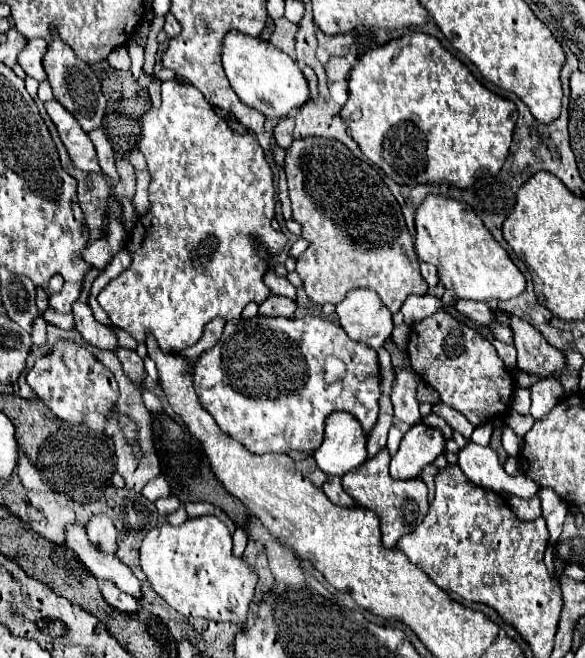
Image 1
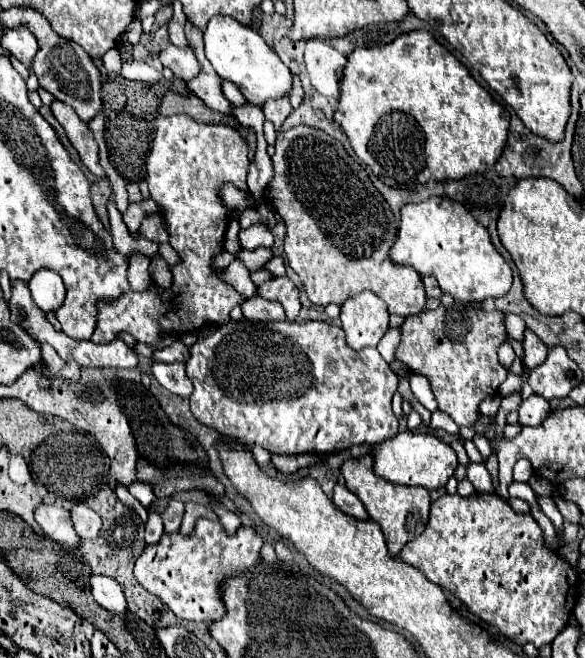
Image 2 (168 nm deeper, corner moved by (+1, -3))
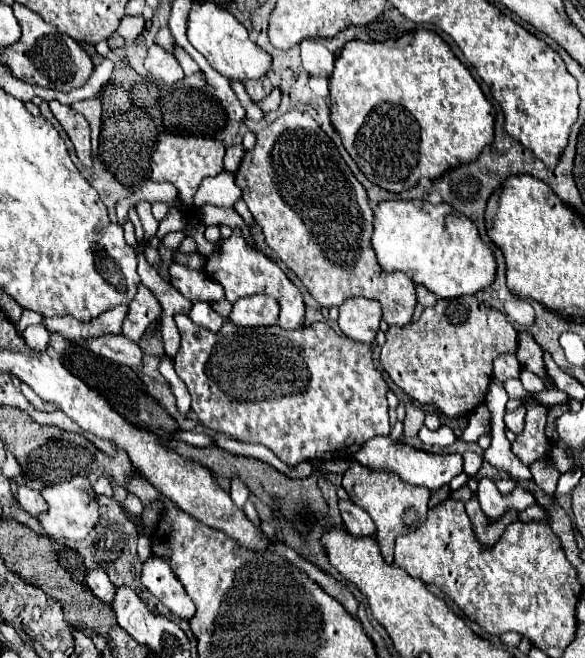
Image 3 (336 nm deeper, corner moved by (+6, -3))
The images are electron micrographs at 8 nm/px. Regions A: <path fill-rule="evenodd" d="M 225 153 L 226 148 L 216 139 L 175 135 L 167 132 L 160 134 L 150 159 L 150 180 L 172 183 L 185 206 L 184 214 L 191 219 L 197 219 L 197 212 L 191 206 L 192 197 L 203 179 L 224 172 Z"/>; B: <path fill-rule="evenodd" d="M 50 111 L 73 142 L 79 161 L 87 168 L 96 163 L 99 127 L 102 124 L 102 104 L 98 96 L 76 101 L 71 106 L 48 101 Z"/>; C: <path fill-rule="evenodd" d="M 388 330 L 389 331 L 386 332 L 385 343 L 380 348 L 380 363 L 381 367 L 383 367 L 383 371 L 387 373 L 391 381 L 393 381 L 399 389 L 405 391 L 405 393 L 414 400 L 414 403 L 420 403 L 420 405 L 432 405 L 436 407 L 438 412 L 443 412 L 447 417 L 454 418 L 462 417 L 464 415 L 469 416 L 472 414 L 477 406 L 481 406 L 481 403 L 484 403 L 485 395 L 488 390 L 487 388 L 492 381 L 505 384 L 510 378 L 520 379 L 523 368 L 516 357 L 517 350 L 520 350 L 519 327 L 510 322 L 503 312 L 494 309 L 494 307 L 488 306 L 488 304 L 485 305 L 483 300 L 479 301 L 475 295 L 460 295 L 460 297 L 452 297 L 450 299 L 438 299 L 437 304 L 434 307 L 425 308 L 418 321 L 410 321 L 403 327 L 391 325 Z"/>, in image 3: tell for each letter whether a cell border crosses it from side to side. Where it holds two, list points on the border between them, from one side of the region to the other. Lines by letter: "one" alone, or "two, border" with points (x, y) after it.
A: one
B: two, border (69, 106), (88, 122), (91, 153), (94, 157)
C: two, border (515, 354), (500, 353), (494, 359), (492, 363), (494, 380)

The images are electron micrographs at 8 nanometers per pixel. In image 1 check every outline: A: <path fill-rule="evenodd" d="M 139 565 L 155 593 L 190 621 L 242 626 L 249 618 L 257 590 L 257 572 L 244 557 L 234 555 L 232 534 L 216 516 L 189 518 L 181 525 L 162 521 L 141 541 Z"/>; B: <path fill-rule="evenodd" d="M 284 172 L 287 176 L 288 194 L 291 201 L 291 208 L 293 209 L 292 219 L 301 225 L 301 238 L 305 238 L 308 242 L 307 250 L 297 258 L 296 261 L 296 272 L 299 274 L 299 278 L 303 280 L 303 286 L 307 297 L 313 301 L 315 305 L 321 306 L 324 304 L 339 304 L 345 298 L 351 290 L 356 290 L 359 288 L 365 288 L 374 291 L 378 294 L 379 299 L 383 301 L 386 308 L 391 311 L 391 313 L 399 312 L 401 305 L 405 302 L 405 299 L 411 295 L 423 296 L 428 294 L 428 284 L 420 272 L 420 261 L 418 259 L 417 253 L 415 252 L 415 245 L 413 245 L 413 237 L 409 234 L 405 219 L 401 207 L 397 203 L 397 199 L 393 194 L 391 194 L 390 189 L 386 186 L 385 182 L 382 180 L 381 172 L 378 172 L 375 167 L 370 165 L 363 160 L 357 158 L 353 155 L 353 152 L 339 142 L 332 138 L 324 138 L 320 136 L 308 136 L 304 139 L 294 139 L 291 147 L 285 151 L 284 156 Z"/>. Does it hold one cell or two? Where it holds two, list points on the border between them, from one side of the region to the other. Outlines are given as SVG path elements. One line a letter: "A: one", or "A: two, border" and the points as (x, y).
A: one
B: one

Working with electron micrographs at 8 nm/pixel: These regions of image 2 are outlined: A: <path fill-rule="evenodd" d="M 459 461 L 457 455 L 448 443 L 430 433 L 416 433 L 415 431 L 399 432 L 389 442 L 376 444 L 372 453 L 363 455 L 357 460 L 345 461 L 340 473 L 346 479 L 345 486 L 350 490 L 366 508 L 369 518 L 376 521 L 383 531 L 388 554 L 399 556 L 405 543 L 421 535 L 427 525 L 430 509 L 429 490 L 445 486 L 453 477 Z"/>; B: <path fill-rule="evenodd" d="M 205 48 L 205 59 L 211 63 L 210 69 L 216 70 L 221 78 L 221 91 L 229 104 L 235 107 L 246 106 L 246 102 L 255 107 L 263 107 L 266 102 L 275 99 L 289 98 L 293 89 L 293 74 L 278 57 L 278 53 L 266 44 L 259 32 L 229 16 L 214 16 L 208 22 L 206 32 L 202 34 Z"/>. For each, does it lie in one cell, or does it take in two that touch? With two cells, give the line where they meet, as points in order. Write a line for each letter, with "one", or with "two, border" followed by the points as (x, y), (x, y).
A: two, border (372, 453), (374, 471), (378, 475), (391, 482), (410, 486), (424, 486), (428, 490)
B: two, border (221, 78), (227, 78), (247, 101)

